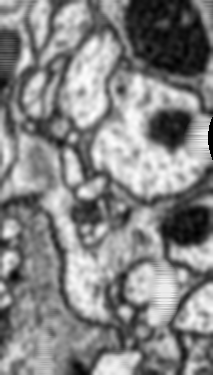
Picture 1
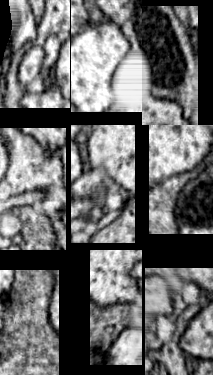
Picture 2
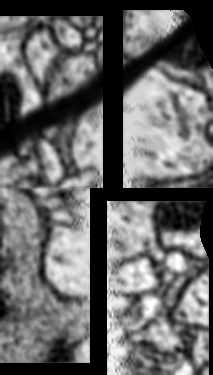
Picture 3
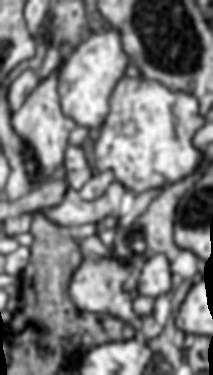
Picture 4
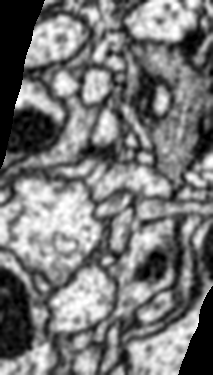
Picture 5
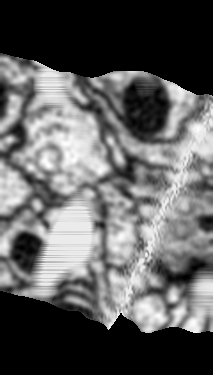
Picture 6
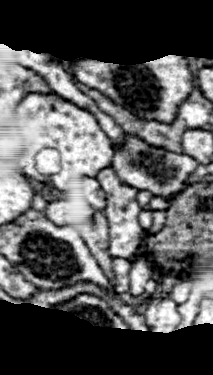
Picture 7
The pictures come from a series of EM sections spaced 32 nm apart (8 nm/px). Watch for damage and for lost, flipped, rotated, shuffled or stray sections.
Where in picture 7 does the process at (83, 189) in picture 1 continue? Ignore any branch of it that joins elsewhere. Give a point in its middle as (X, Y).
(92, 191)

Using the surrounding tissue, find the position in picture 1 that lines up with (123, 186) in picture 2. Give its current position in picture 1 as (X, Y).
(130, 190)

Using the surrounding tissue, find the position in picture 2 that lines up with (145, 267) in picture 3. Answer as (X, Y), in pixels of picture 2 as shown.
(162, 287)

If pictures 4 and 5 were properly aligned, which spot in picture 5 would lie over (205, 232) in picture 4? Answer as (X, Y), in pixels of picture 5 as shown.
(32, 106)

